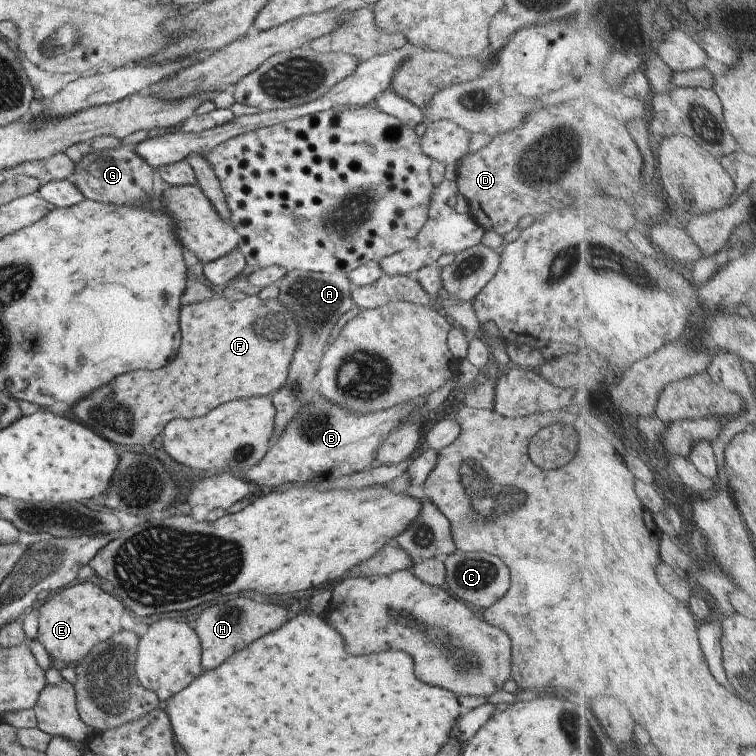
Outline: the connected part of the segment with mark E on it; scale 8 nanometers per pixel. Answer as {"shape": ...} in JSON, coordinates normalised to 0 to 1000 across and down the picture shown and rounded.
{"shape":[[[116,769],[83,778],[48,803],[45,811],[50,820],[48,845],[75,882],[99,880],[124,852],[161,833],[157,817],[163,812],[163,802],[149,788]]]}

